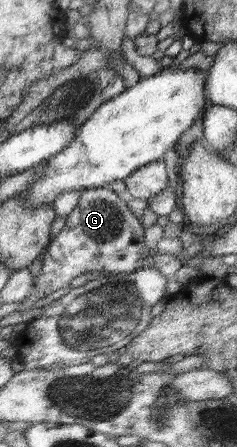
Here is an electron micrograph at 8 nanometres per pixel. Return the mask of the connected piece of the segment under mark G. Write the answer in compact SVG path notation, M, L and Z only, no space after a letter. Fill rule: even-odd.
M110 187L90 188L82 191L76 208L66 217L61 232L51 239L46 247L45 254L39 257L42 260L42 269L35 278L35 290L40 298L68 286L70 281L84 273L132 273L142 268L156 268L154 254L144 243L144 226L138 221L134 212L130 211L126 197L117 195Z

